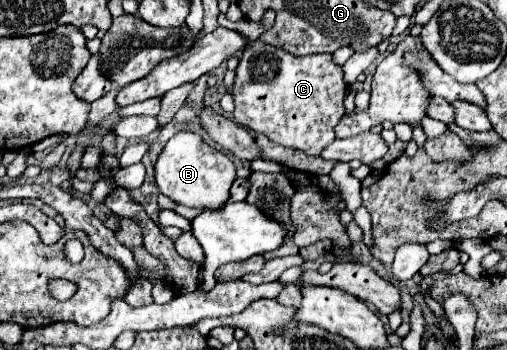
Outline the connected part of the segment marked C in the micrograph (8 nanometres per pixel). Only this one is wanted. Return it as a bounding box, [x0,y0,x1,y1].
[230,40,346,156]

